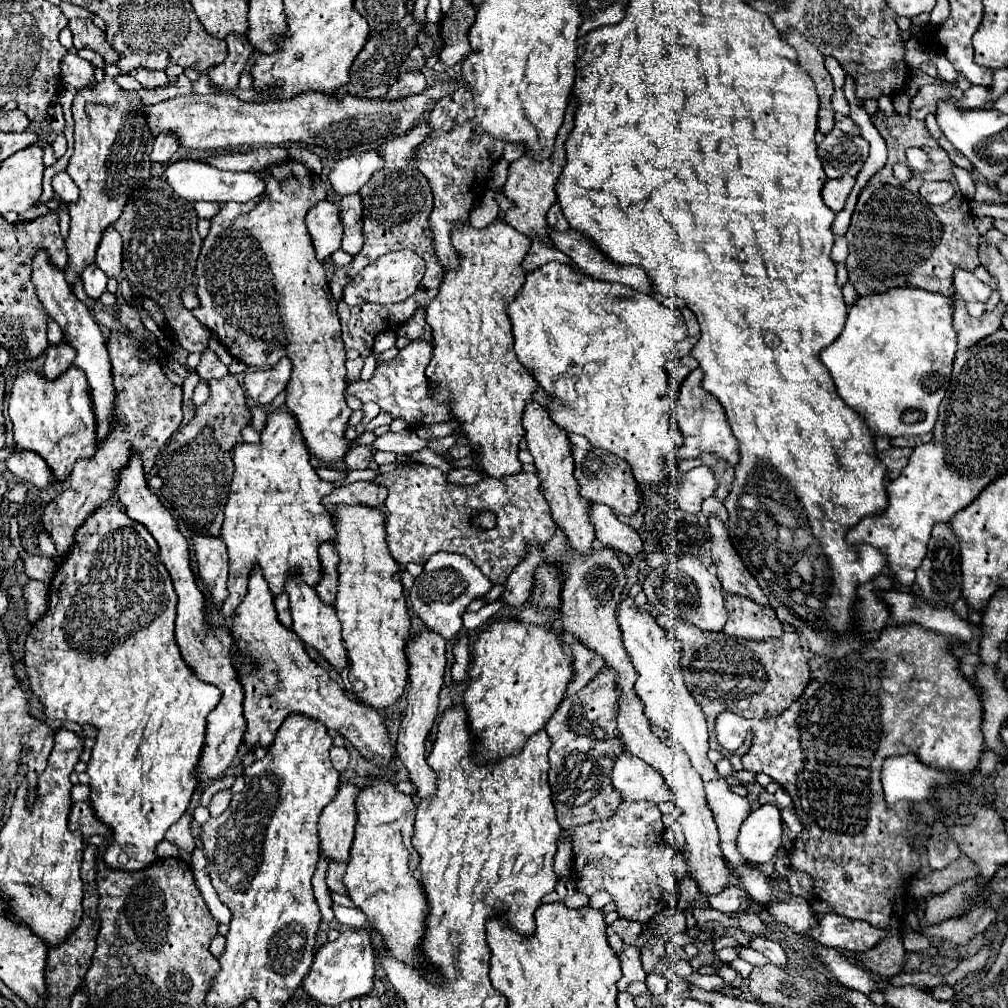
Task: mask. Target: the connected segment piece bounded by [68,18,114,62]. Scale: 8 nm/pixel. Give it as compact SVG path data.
M72 18L72 20L68 20L68 26L70 26L72 34L74 34L74 48L76 48L76 50L80 50L80 48L90 48L90 50L98 52L106 62L108 62L108 60L112 62L114 46L106 40L106 34L92 24L92 20Z

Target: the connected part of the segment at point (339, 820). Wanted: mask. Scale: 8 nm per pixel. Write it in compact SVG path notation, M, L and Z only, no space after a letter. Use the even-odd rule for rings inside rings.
M342 784L334 800L322 810L318 822L320 850L334 860L348 860L354 840L354 826L358 822L356 796L360 788L356 784Z

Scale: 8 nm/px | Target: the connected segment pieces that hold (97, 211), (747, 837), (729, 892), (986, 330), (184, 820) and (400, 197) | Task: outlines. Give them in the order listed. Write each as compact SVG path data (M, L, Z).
M104 64L104 80L96 82L84 90L78 90L72 102L72 116L74 116L74 154L68 164L68 174L74 180L74 184L80 188L80 198L76 204L70 204L70 236L66 240L66 250L70 258L70 268L66 268L68 282L74 286L78 276L82 274L84 266L88 266L94 260L98 242L102 238L104 228L116 222L120 218L120 210L124 210L124 202L128 200L128 194L132 190L140 190L144 182L152 176L152 134L148 134L148 126L144 126L144 114L140 114L140 96L134 92L122 90L122 86L116 82L116 78L122 74L116 64Z
M764 804L752 810L744 820L738 834L738 850L752 864L766 864L774 858L782 842L782 818L780 810L772 804Z
M728 884L720 894L708 896L708 902L714 910L720 910L724 914L738 914L748 908L746 892L740 886L732 886L732 884Z
M958 300L954 306L954 328L958 332L958 348L968 348L978 340L986 338L988 334L996 332L1002 326L1004 312L1004 304L998 302L992 312L984 312L982 316L972 318L966 310L966 302Z
M184 814L168 832L166 832L166 840L172 842L174 846L180 848L180 856L184 858L184 862L190 862L192 860L192 852L196 848L194 844L194 838L190 834L190 814Z
M424 120L422 124L416 124L410 132L404 136L396 136L390 142L382 144L378 150L384 154L386 166L384 170L376 172L372 180L360 190L360 196L364 200L364 248L360 254L354 256L354 260L348 266L342 266L334 272L330 280L330 292L342 294L342 286L346 286L360 270L364 270L366 264L374 262L378 256L386 252L394 252L400 248L414 248L424 262L426 262L426 274L422 282L442 282L444 268L440 266L436 252L434 252L434 238L430 230L428 216L432 212L432 190L428 186L428 180L416 170L414 166L414 148L428 136L430 126Z

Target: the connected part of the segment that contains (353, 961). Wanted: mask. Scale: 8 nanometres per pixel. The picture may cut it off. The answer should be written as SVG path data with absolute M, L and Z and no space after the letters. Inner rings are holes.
M348 928L340 932L340 938L334 942L326 942L314 956L310 974L304 978L304 990L310 998L320 1004L338 1006L344 1000L352 1000L368 994L374 988L374 972L376 972L376 950L370 938L370 932L360 928Z

